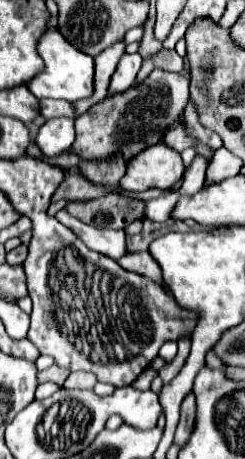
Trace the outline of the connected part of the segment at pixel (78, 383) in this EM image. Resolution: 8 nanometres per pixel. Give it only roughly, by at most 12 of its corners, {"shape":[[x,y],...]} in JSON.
{"shape":[[70,373],[66,389],[94,389],[92,373]]}

